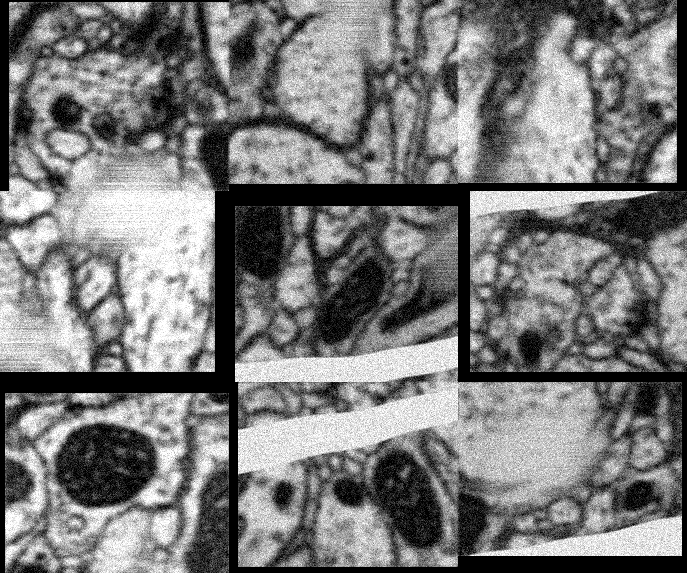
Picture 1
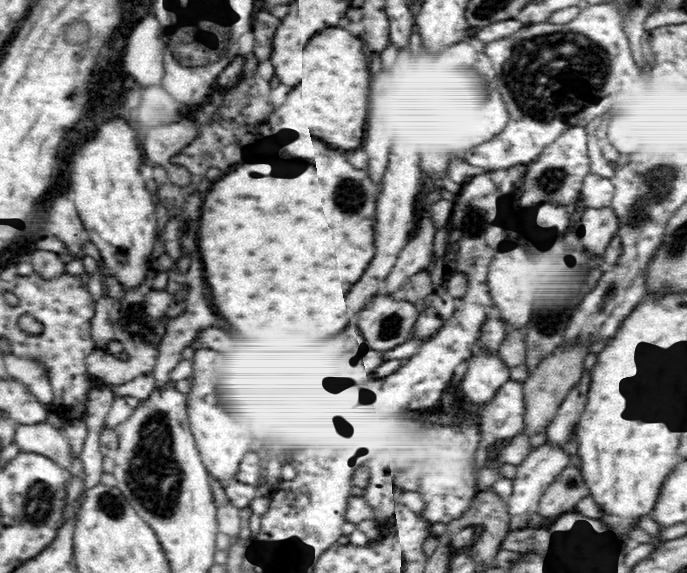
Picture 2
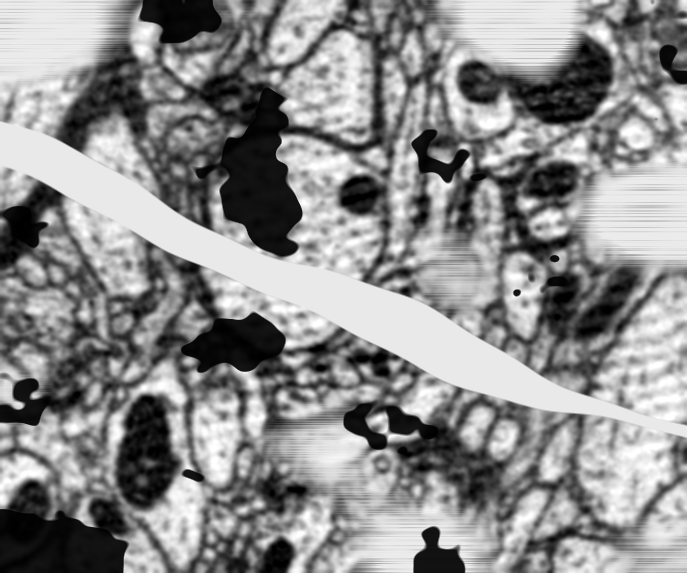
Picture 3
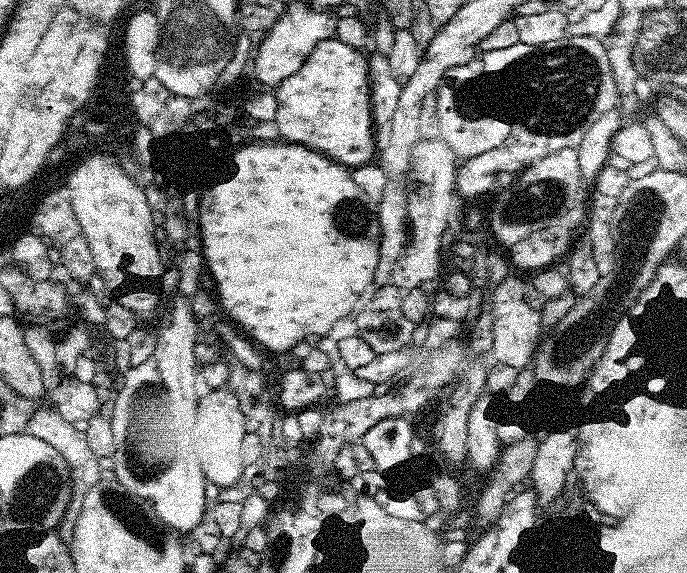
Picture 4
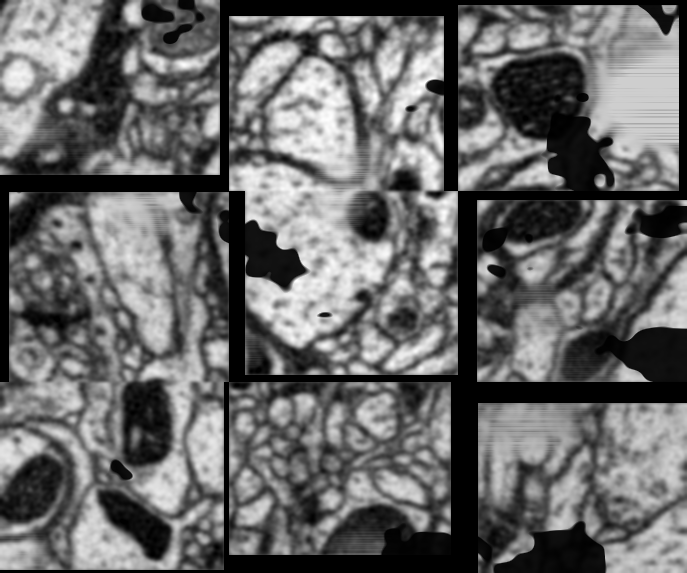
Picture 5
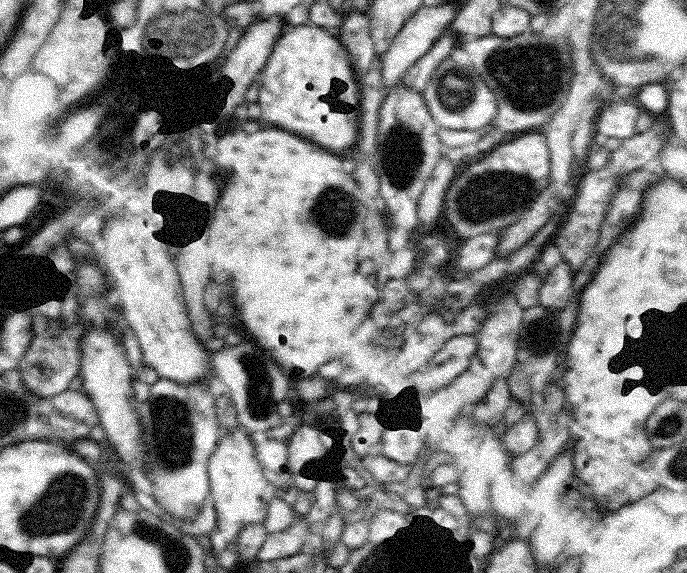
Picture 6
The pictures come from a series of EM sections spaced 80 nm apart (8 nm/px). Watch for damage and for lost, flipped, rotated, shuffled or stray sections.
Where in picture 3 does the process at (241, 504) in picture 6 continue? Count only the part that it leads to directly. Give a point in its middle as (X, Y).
(217, 428)

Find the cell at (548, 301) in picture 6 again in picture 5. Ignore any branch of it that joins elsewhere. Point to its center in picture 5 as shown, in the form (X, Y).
(598, 299)

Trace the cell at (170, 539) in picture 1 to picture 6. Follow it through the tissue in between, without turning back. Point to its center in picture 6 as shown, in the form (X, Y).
(617, 120)

